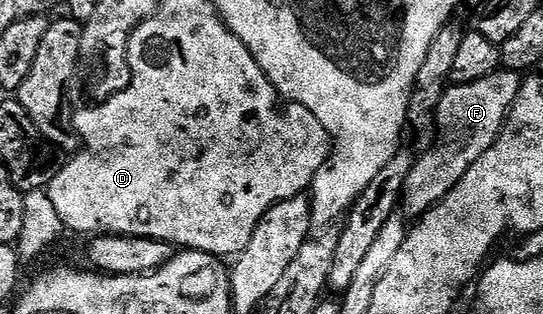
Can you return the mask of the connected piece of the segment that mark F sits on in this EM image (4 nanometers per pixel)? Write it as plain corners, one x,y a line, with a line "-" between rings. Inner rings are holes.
497,70
478,82
458,84
445,91
434,117
434,132
440,137
436,145
434,140
431,147
417,159
416,165
410,170
410,178
406,178
402,208
409,217
419,218
430,211
460,181
462,174
466,174
466,170
478,162
480,155
500,135
508,111
520,92
521,83
521,73

